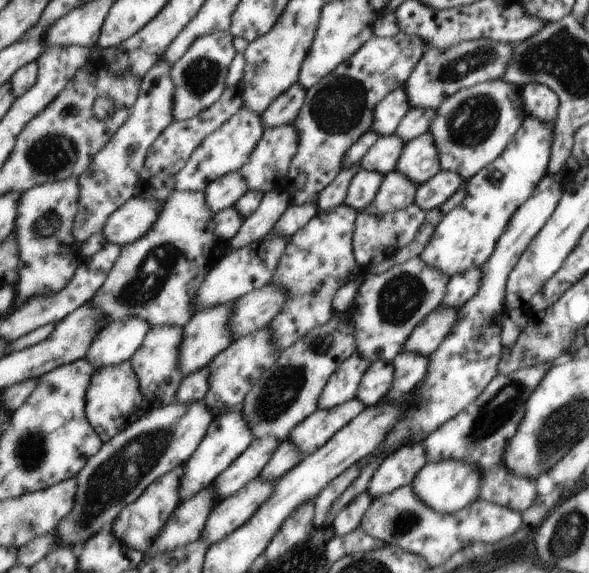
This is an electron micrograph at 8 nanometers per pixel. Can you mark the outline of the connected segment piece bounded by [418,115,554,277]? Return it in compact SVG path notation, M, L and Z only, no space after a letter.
M525 115L517 134L502 154L464 183L463 200L453 210L446 211L429 242L418 254L423 264L449 277L485 265L497 246L497 240L505 234L513 212L530 198L534 188L546 176L551 143L554 142L553 127L554 120L541 122L535 116Z

